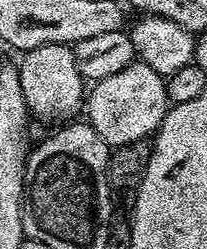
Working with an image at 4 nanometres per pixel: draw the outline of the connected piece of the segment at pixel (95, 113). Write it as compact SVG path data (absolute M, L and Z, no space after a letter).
M140 62L129 64L119 74L111 74L111 78L96 81L87 92L87 123L110 146L152 137L170 107L165 81L166 77L155 74L151 66Z

